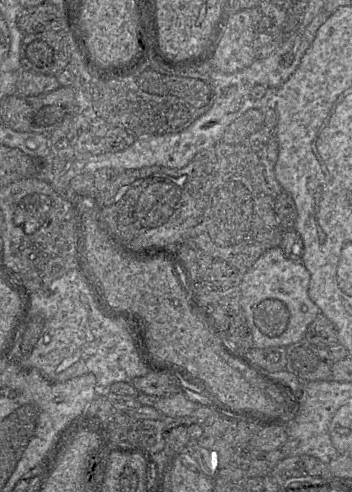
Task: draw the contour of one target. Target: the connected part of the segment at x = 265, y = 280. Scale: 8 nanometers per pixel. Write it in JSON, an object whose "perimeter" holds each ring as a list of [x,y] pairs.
{"perimeter":[[[281,247],[266,251],[242,274],[239,285],[240,308],[247,319],[255,348],[287,347],[304,339],[308,326],[321,313],[319,307],[308,296],[309,282],[310,273],[303,263],[288,259]]]}

